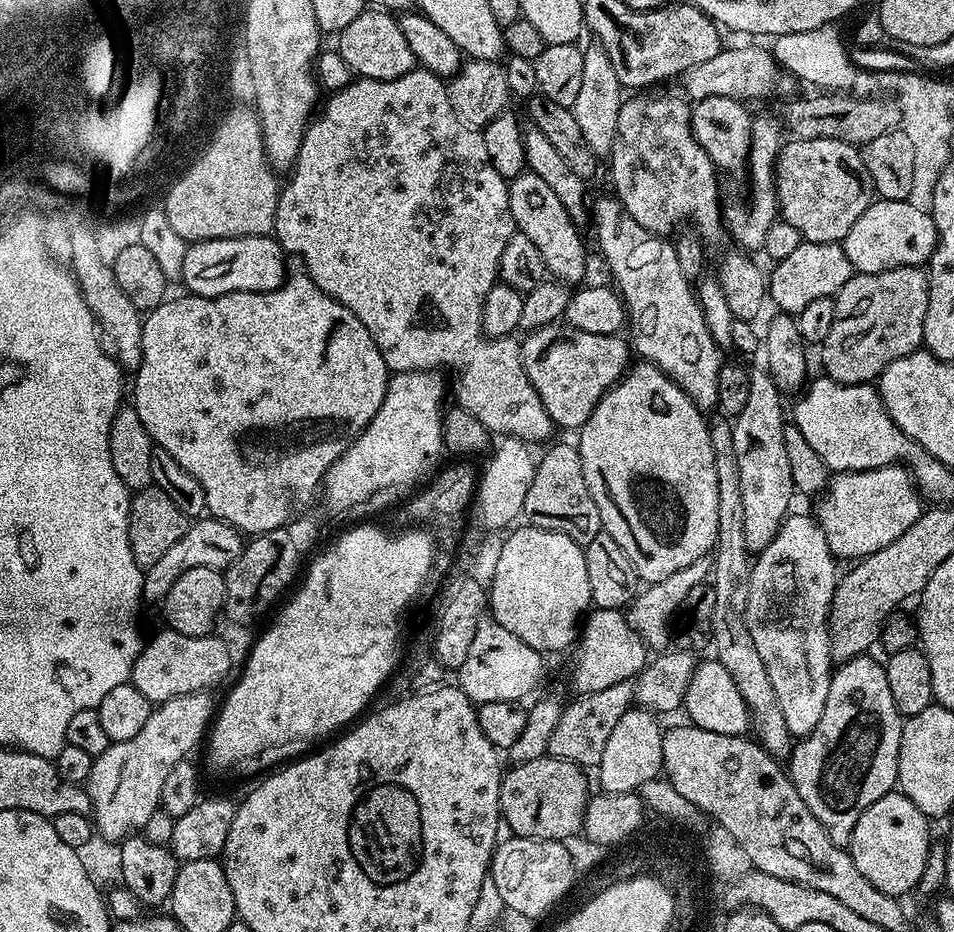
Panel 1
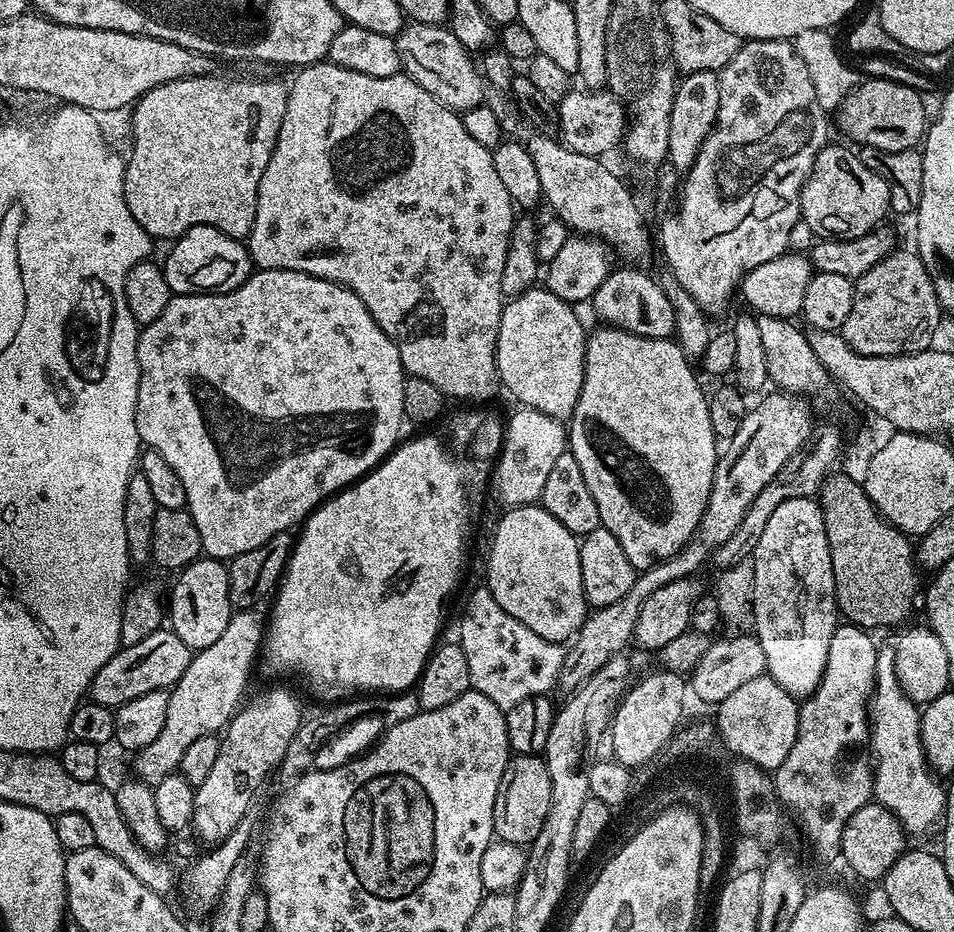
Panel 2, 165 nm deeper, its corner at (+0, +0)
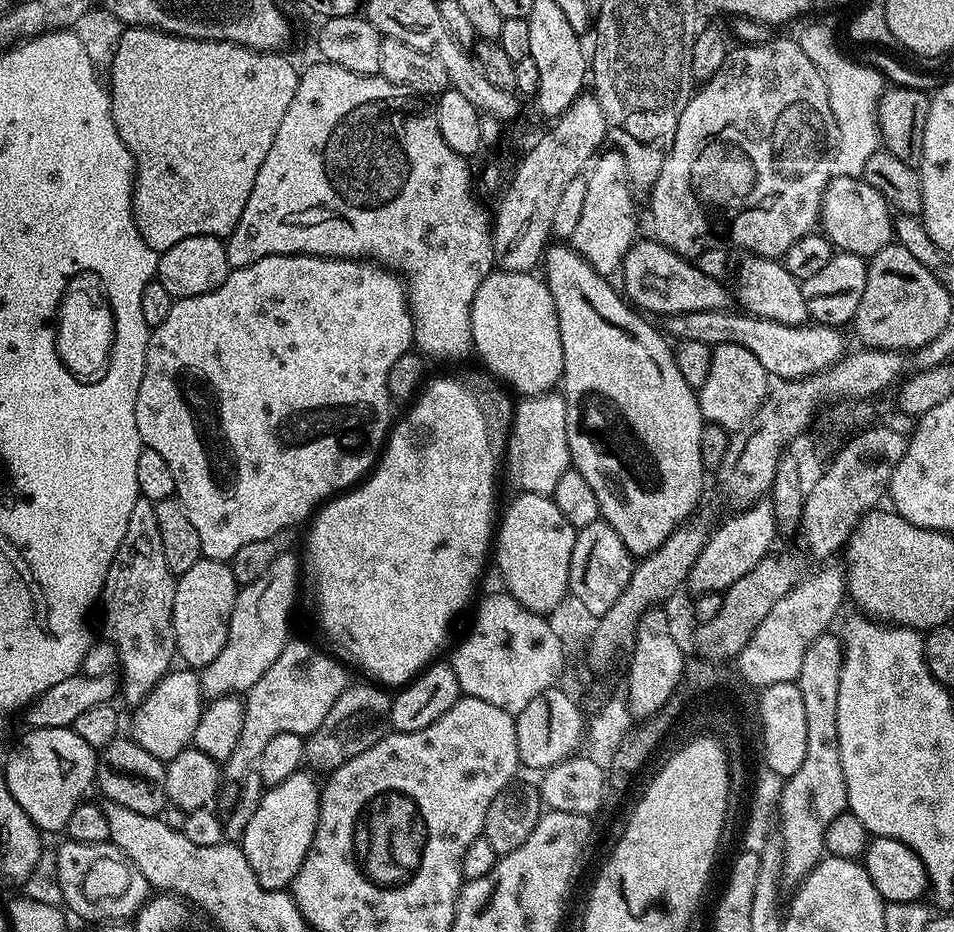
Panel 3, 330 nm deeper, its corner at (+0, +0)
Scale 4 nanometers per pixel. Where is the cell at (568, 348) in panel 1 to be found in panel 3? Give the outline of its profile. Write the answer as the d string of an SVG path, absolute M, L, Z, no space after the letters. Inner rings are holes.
M489 272L472 302L470 326L475 355L480 355L481 362L488 367L485 369L499 377L513 393L521 392L519 395L524 398L542 395L551 393L561 383L564 363L558 310L547 284L539 275Z

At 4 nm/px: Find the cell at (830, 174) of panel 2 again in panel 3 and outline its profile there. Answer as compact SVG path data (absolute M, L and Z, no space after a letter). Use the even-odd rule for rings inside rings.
M833 176L829 180L822 194L818 224L833 249L865 258L878 254L894 240L894 216L886 198L858 176Z

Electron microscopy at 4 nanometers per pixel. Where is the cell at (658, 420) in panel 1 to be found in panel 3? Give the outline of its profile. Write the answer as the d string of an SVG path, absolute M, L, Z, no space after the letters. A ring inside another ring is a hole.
M564 242L549 243L544 250L543 268L542 279L550 290L550 298L554 298L554 306L558 310L558 330L562 330L562 362L564 363L562 395L566 406L566 442L569 443L571 467L576 468L578 474L582 474L582 478L586 478L587 484L593 488L598 498L601 517L607 524L614 526L614 530L618 530L618 538L626 542L633 557L646 557L654 550L658 550L658 546L662 546L662 542L670 538L672 531L679 528L693 515L691 512L695 510L696 503L699 502L700 495L704 492L706 469L702 462L698 441L702 439L702 430L706 421L700 409L700 397L697 389L691 388L686 378L682 378L673 345L666 339L665 333L661 329L660 333L654 325L647 324L644 321L647 319L617 289L616 293L608 285L609 281L598 275L572 247Z

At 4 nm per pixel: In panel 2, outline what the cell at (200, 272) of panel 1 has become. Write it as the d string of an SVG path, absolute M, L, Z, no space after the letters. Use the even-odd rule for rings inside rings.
M194 226L175 237L172 246L168 257L162 260L162 267L170 290L178 296L229 292L242 286L242 282L246 282L254 271L252 256L247 247L233 236L222 234L222 230L214 226Z

